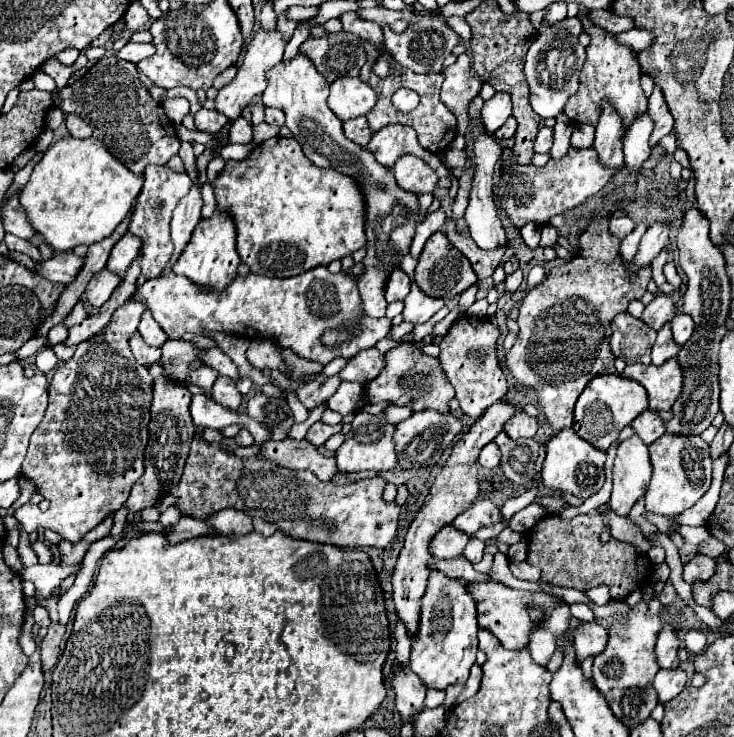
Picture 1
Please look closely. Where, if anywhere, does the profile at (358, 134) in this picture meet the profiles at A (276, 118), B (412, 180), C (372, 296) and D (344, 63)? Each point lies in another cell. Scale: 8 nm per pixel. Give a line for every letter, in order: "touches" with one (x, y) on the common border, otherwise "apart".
A: apart
B: apart
C: touches (349, 138)
D: apart

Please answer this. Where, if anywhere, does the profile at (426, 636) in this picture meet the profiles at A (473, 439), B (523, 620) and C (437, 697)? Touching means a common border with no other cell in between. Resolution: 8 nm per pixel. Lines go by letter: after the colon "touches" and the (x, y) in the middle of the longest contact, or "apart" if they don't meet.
A: touches (419, 602)
B: touches (474, 604)
C: touches (436, 689)

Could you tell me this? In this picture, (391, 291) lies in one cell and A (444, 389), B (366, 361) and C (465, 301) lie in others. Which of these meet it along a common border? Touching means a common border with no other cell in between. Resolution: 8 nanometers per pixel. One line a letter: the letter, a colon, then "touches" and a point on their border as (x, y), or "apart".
A: apart
B: apart
C: apart

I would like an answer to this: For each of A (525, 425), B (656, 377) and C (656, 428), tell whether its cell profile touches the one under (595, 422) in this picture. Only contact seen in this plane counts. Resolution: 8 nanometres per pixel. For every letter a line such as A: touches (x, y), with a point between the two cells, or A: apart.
A: apart
B: touches (638, 384)
C: touches (638, 416)

